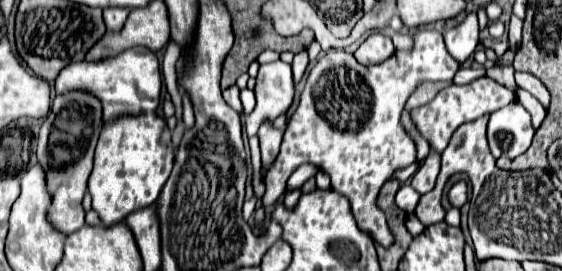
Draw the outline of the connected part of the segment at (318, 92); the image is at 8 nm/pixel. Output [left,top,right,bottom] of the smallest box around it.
[263,29,459,247]

